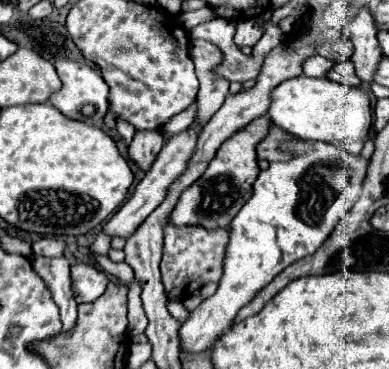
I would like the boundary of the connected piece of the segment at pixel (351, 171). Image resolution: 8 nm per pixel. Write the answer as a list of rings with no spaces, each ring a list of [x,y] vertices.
[[[304,140],[286,142],[286,144],[292,146],[296,158],[292,158],[290,162],[272,162],[268,170],[260,172],[258,180],[254,182],[252,198],[232,220],[230,240],[224,256],[224,272],[218,282],[218,290],[214,292],[214,296],[206,298],[198,308],[192,310],[190,318],[180,328],[180,342],[182,348],[188,352],[204,352],[206,348],[210,348],[214,340],[220,336],[218,332],[224,332],[232,324],[236,312],[244,304],[248,304],[252,296],[260,292],[260,288],[272,282],[292,262],[314,254],[334,232],[340,218],[346,216],[346,212],[354,206],[354,202],[362,194],[362,180],[368,168],[368,160],[364,160],[362,156],[350,156],[334,144],[312,144]]]

